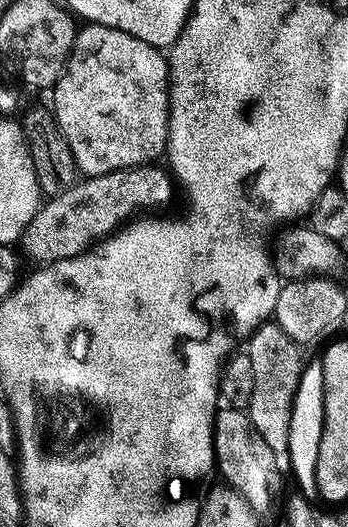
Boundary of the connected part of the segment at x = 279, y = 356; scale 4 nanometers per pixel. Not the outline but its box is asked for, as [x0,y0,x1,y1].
[245,321,304,457]

